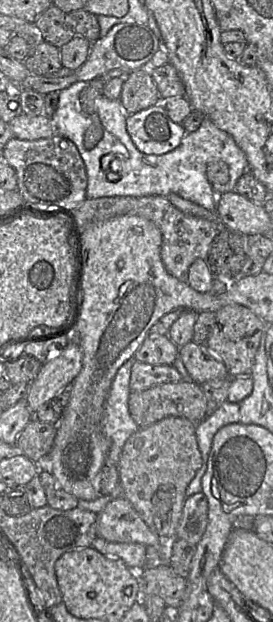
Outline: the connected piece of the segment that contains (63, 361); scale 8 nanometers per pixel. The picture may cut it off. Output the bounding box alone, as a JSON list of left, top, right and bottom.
[26,339,82,413]

